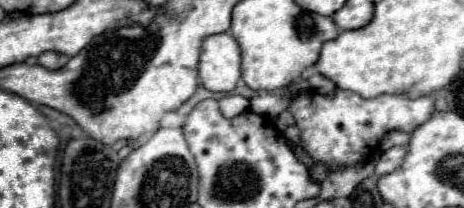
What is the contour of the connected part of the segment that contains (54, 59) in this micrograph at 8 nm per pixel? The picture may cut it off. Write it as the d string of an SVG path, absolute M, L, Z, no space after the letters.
M44 52L38 56L38 64L48 70L58 70L60 66L64 66L64 62L68 62L68 56L60 52Z

